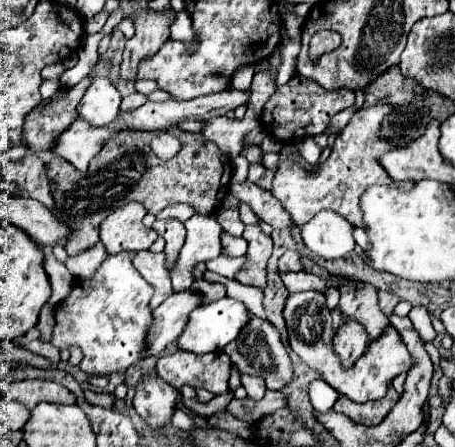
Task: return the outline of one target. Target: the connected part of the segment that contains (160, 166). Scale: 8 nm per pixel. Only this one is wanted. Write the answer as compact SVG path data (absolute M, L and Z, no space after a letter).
M171 128L171 132L177 134L183 148L173 160L167 162L153 156L149 148L151 140L145 140L147 132L141 130L119 130L113 134L105 142L101 154L89 162L89 168L85 172L73 170L73 166L69 166L69 162L63 158L51 158L47 164L47 178L51 182L51 194L55 200L53 214L71 230L71 236L65 244L69 256L95 246L99 242L101 220L123 204L139 202L147 208L147 212L157 214L165 206L185 202L193 206L197 214L213 214L215 204L223 202L229 192L233 174L229 158L219 150L215 142L205 140L201 134L183 132L179 128Z

